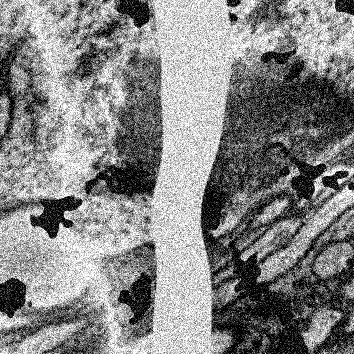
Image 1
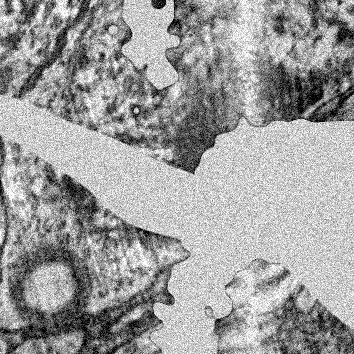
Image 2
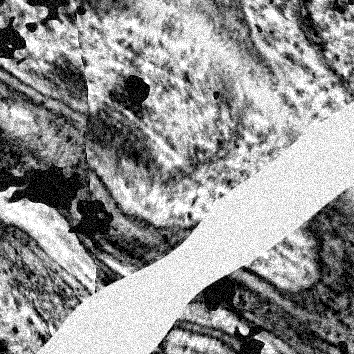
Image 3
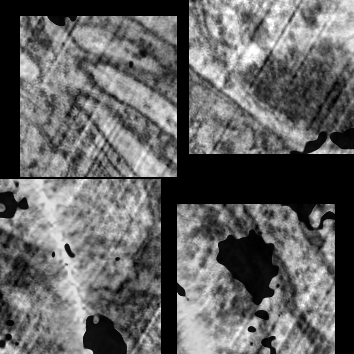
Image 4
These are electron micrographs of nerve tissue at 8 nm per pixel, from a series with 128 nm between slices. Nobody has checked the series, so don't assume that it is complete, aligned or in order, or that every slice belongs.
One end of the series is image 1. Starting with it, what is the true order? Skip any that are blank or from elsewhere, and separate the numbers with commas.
1, 2, 4, 3

